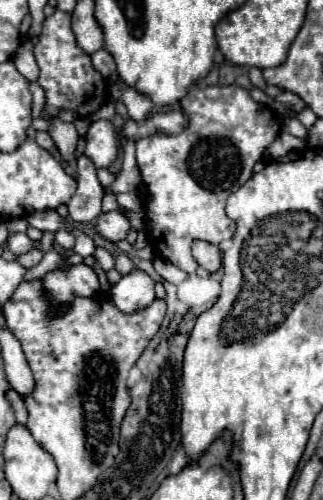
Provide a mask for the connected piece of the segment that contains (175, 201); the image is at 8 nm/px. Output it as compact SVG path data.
M209 85L205 89L193 87L181 99L181 109L187 117L187 127L177 135L147 135L145 139L139 139L135 155L145 185L145 227L151 243L155 245L153 249L163 259L191 275L197 269L197 261L191 254L191 243L195 239L219 245L233 237L235 223L225 213L225 201L253 175L253 165L263 157L267 145L281 131L281 117L271 113L265 105L255 103L249 91L239 85Z

